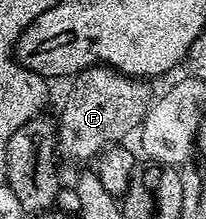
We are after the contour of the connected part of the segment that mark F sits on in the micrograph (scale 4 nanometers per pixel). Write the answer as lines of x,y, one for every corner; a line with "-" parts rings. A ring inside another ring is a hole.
104,64
76,73
70,85
67,102
57,113
58,156
67,161
94,162
107,146
122,142
131,132
132,136
142,126
153,100
146,80
126,77

